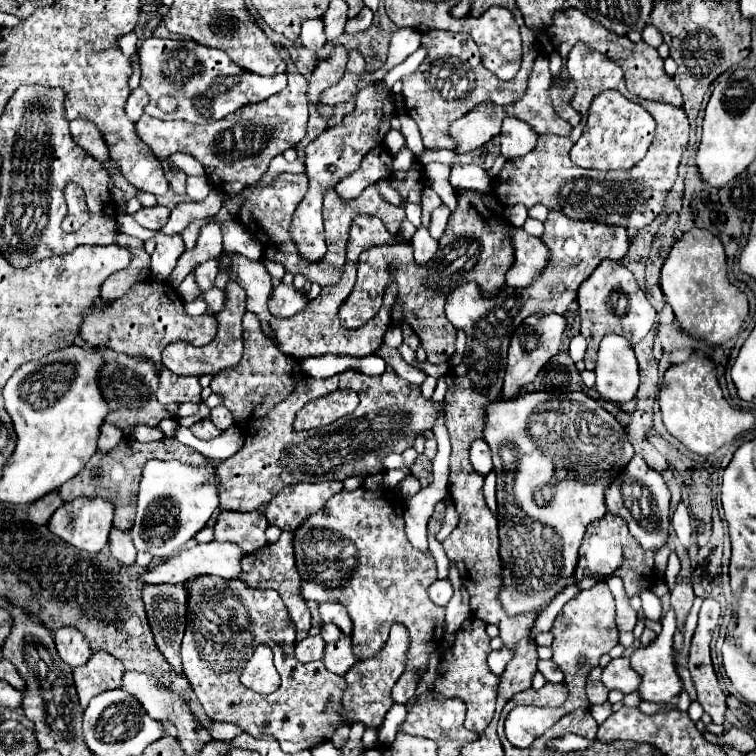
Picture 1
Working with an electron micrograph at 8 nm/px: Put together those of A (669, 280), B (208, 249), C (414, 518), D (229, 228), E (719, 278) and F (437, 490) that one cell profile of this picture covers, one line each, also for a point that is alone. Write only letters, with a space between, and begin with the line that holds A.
A E
B
C F
D

